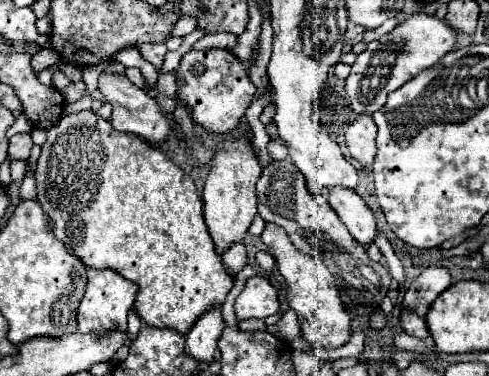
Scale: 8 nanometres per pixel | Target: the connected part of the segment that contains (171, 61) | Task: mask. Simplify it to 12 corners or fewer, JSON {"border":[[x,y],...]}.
{"border":[[202,31],[184,35],[176,51],[166,53],[162,73],[172,73],[192,49]]}

